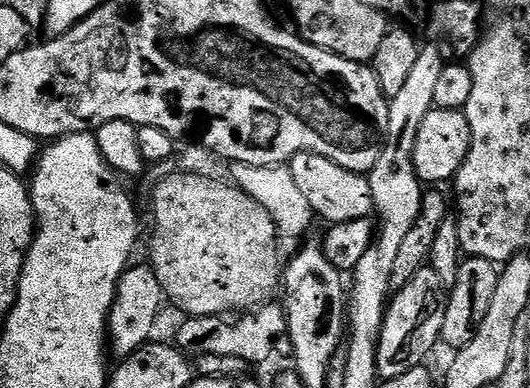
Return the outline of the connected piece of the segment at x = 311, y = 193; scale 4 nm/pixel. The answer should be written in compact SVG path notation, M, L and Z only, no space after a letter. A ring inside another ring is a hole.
M310 152L296 154L292 161L287 163L287 167L294 176L299 190L306 196L317 219L325 218L325 223L335 224L373 217L370 184L365 175L355 174L352 170L334 164L334 160L326 156L318 156Z

